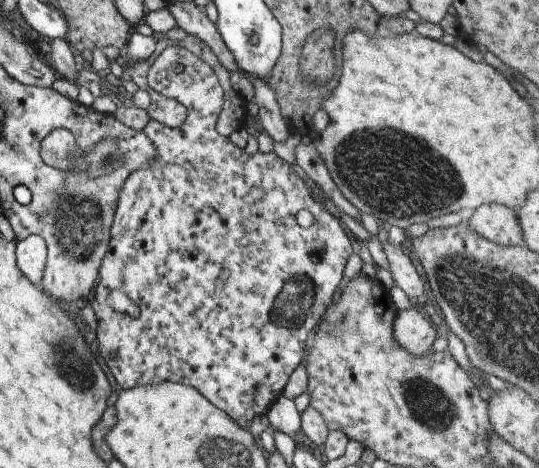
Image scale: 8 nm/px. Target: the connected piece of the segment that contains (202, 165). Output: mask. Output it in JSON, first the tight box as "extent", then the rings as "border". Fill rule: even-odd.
{"extent":[89,45,351,429],"border":[[[169,45],[149,66],[147,71],[147,86],[161,96],[177,100],[183,104],[187,110],[185,120],[177,128],[167,127],[150,120],[143,128],[142,132],[149,138],[152,146],[155,146],[157,156],[147,168],[139,168],[131,172],[123,186],[119,189],[116,207],[109,230],[109,244],[107,252],[101,259],[101,264],[97,269],[98,281],[91,292],[89,306],[97,318],[97,328],[95,336],[97,338],[97,348],[99,356],[103,358],[107,368],[113,375],[117,386],[122,390],[131,390],[133,386],[149,386],[160,382],[172,382],[185,384],[197,390],[207,402],[211,402],[215,408],[223,410],[231,420],[235,420],[241,428],[247,429],[252,418],[261,414],[266,414],[268,408],[273,405],[275,399],[282,394],[283,387],[289,375],[299,366],[305,348],[308,345],[308,333],[318,324],[325,312],[325,308],[332,301],[332,294],[340,284],[342,272],[351,256],[351,242],[339,221],[325,209],[325,205],[320,204],[309,194],[309,188],[305,182],[285,164],[275,153],[261,153],[259,150],[255,154],[245,154],[244,145],[249,142],[249,134],[246,127],[241,126],[232,132],[227,138],[217,134],[216,120],[222,107],[223,90],[211,67],[203,62],[198,56],[189,52],[181,45]],[[251,188],[261,190],[261,198],[253,200],[249,194]],[[299,210],[307,210],[313,217],[310,226],[299,226],[295,221],[295,214]],[[111,290],[121,290],[127,294],[127,298],[135,304],[139,311],[137,318],[131,318],[129,314],[119,314],[113,312],[107,304],[107,294]]]}

